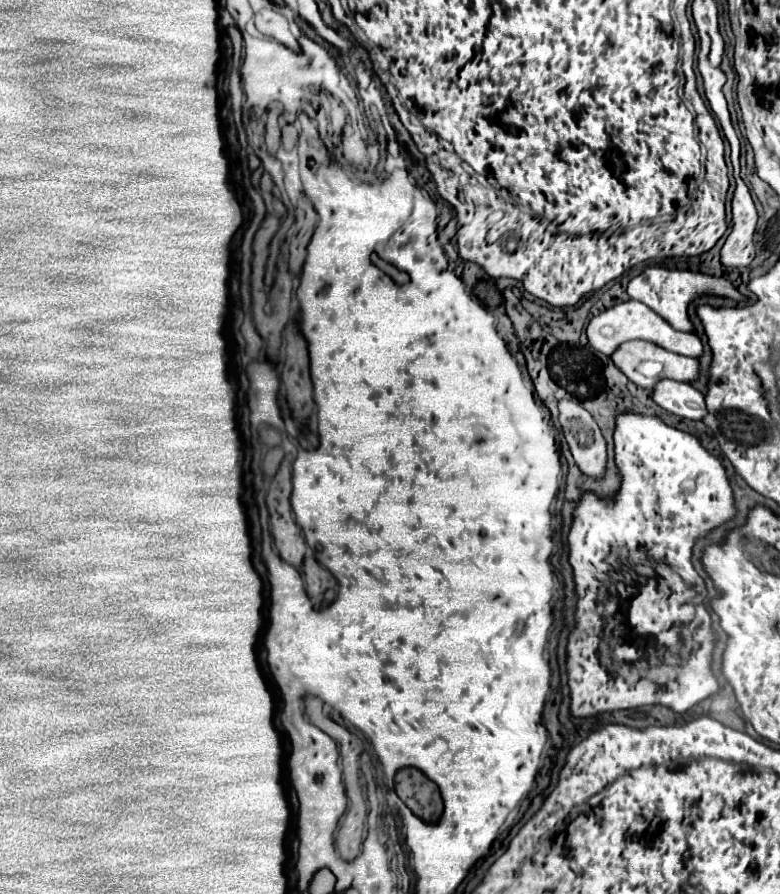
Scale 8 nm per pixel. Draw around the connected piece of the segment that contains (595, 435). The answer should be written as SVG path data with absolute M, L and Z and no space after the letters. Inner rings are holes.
M557 400L559 424L581 472L601 478L607 462L605 438L593 416L571 400Z

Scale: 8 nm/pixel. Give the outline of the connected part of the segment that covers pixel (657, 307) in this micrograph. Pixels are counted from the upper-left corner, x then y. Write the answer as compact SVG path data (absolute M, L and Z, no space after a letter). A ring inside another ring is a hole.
M657 266L647 268L639 276L635 276L629 282L627 292L633 300L647 304L653 312L657 312L661 318L665 318L673 328L683 330L683 332L693 332L693 324L687 318L687 304L695 296L699 296L701 292L709 292L709 294L717 294L717 296L729 296L733 300L743 300L743 296L725 278L713 278L713 276L705 276L705 274L691 272L691 270L665 270L665 268L657 268Z

